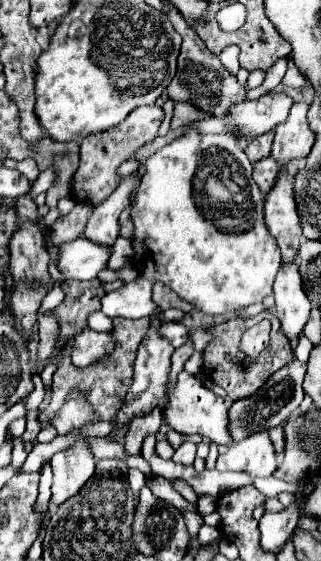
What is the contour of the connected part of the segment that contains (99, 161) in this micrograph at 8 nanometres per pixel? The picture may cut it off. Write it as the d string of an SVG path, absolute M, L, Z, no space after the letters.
M148 105L148 107L138 107L136 111L132 111L132 115L128 115L128 119L124 123L120 123L120 127L114 127L112 131L104 131L100 135L90 135L82 141L80 145L80 167L74 173L72 179L72 199L78 203L90 203L90 205L100 205L108 195L112 195L112 191L118 187L120 183L120 175L118 175L118 167L124 161L136 159L134 153L144 147L146 143L156 139L158 127L164 119L164 113L158 105Z

